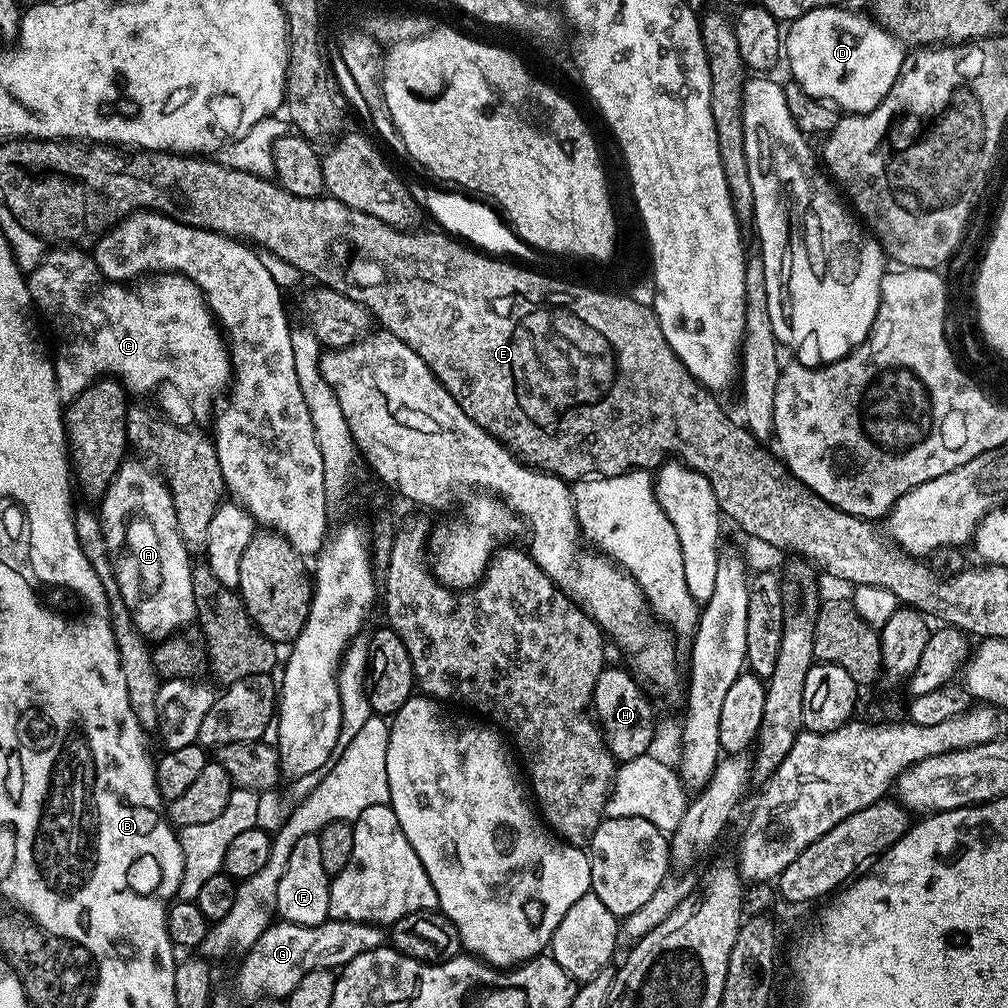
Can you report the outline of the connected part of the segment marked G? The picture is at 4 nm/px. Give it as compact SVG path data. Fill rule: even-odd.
M277 919L268 925L243 953L244 961L236 972L236 988L241 1001L255 1002L261 998L287 998L310 974L319 968L339 970L358 954L374 950L385 943L379 927L374 924L355 924L353 920L323 920L318 926L298 926L288 920Z

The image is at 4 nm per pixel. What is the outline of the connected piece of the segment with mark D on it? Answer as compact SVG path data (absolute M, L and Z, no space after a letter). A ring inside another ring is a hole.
M815 8L798 19L791 21L782 48L786 53L786 64L792 71L791 79L819 100L827 100L848 114L869 112L882 102L882 98L894 86L898 74L902 70L902 62L906 55L905 45L891 36L882 25L876 23L871 15L863 16L860 12L851 12L848 8Z

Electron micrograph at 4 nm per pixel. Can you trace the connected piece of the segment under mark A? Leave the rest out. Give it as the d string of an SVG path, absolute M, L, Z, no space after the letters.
M125 458L120 463L115 478L98 501L98 515L106 546L109 548L111 544L116 544L116 548L128 547L128 552L124 552L124 556L116 556L112 569L122 598L128 609L132 611L134 626L145 640L159 642L187 629L184 627L191 620L193 623L197 619L198 613L194 606L194 586L192 585L194 560L188 557L191 556L190 550L182 542L182 534L178 530L178 518L174 514L174 498L170 494L168 483L159 471L154 470L151 463L140 460Z

